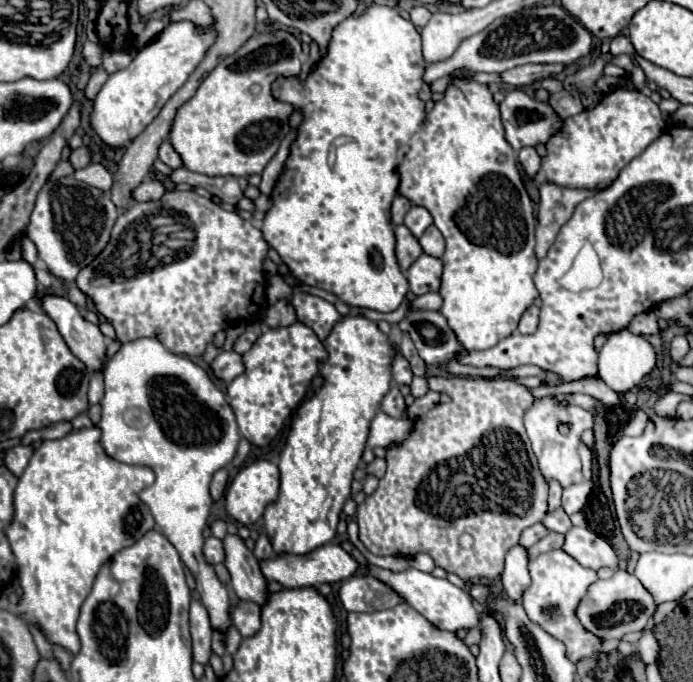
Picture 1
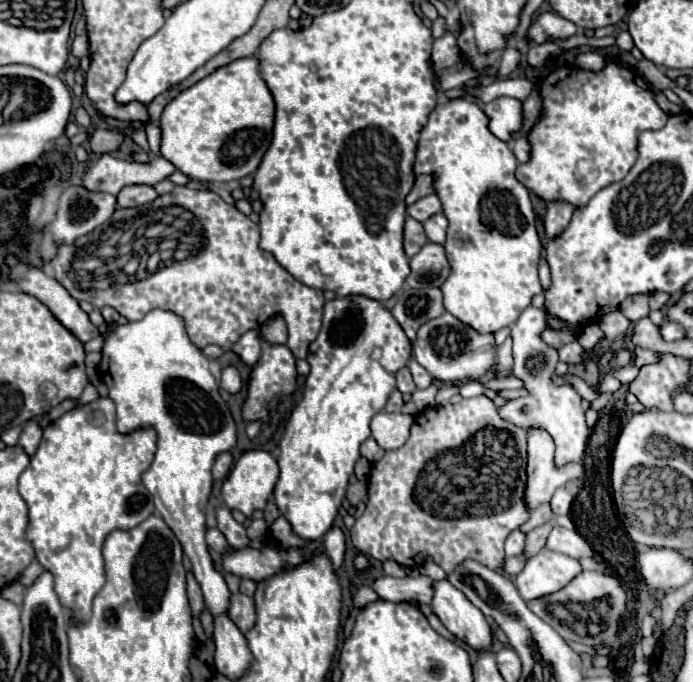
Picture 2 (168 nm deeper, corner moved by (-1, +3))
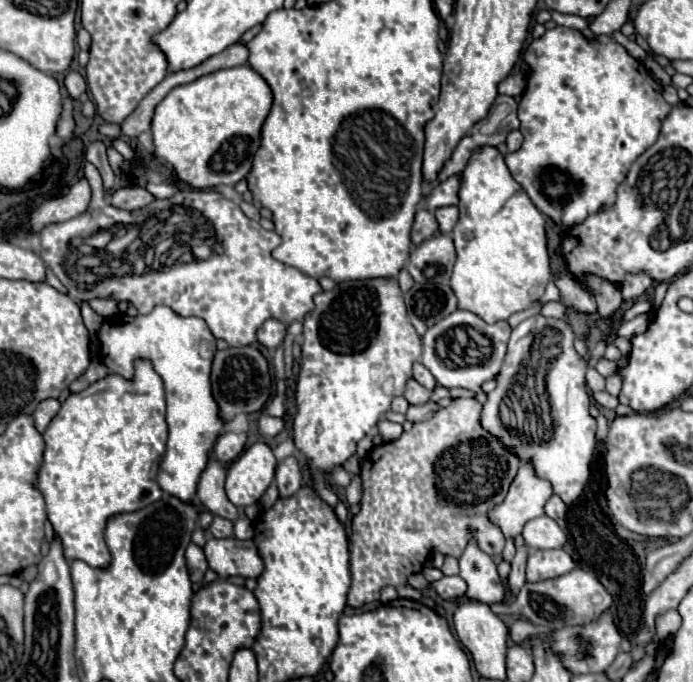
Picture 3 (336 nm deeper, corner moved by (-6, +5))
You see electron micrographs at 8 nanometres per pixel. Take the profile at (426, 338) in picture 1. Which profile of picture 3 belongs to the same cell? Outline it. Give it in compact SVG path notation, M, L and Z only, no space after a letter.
M456 309L426 331L426 335L422 337L420 361L430 369L436 383L440 383L442 387L464 387L478 391L484 381L494 379L498 375L506 355L508 339L510 325L506 321L488 325L482 319L478 319L478 315Z

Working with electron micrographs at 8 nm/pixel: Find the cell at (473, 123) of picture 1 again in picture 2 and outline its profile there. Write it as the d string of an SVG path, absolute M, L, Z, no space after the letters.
M453 99L453 101L447 101L447 103L439 103L431 115L429 115L429 121L425 125L425 129L421 131L421 137L419 137L419 147L417 147L417 159L415 159L415 173L421 175L421 173L435 173L435 193L441 197L441 203L443 203L443 213L445 217L449 219L449 229L447 229L447 241L445 241L445 251L447 251L447 259L449 259L449 265L451 265L451 275L447 277L447 281L441 285L441 291L443 291L443 305L445 309L457 317L459 321L471 325L475 331L479 333L495 333L499 331L501 327L509 327L513 325L521 311L525 307L531 305L531 299L543 291L541 289L541 283L539 283L539 275L537 275L537 269L539 269L539 259L541 259L541 241L539 241L539 235L537 235L537 229L535 229L535 213L533 213L533 207L531 207L531 199L529 199L529 191L515 179L515 169L517 169L517 159L513 157L513 151L507 147L507 143L499 141L497 137L493 137L493 133L489 131L487 127L489 119L485 117L485 113L475 105L475 103L469 103L465 99Z

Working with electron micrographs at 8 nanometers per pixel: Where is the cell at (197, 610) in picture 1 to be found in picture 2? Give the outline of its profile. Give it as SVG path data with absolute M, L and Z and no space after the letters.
M189 571L189 573L187 573L187 595L189 595L191 613L193 613L195 617L199 617L205 605L203 605L203 593L201 593L201 587L199 587L199 583L195 581L193 571Z

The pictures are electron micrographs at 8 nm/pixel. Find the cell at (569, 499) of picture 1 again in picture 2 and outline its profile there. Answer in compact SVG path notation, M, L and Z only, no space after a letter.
M557 489L553 499L551 499L551 511L555 515L567 515L569 513L569 507L573 503L573 497L567 489Z

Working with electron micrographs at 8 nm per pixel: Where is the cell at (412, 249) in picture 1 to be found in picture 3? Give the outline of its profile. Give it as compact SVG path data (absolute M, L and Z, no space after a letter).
M418 209L414 225L412 225L412 243L420 245L428 237L432 237L436 231L438 231L438 223L436 223L434 215L426 209Z

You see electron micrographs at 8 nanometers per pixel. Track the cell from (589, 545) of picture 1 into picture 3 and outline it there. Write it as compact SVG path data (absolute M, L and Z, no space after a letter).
M546 515L526 523L522 535L530 549L562 549L568 543L568 535L554 519Z

